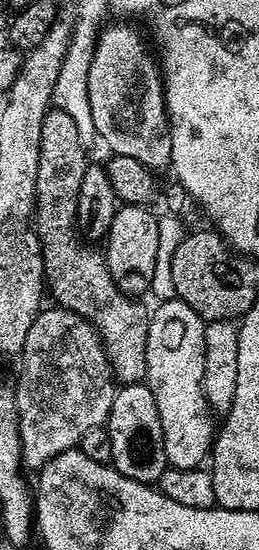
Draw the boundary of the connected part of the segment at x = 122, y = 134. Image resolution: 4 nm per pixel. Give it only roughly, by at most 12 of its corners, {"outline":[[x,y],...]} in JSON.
{"outline":[[132,28],[100,31],[87,90],[109,152],[168,169],[165,85]]}

